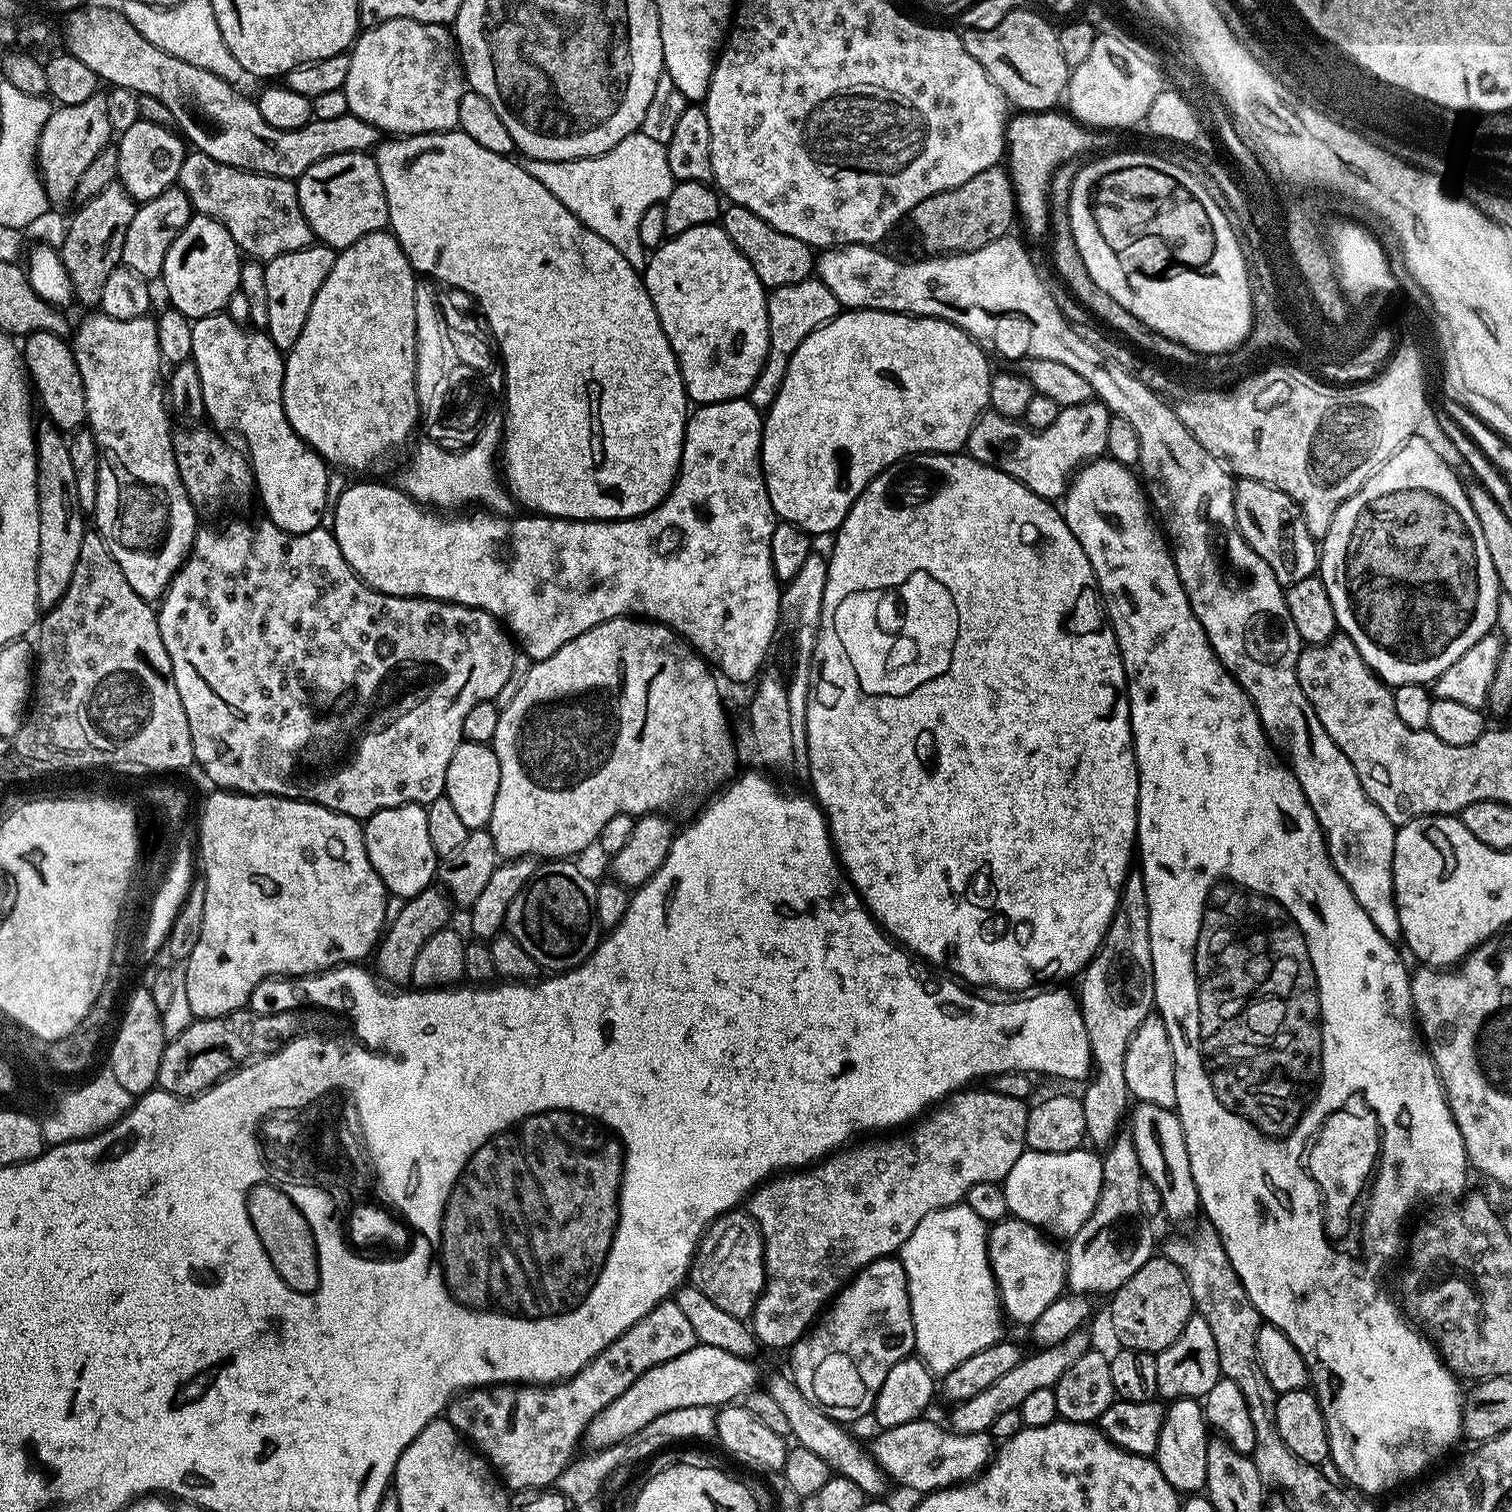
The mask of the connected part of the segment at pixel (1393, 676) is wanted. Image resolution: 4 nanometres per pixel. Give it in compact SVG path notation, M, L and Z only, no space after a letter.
M1417 434L1412 439L1407 440L1354 495L1346 502L1342 502L1342 506L1338 506L1338 510L1334 514L1334 522L1330 522L1330 530L1325 534L1318 548L1318 575L1322 583L1326 586L1326 594L1330 598L1330 606L1334 606L1334 614L1336 615L1339 631L1352 639L1354 646L1358 646L1358 654L1362 654L1362 658L1368 663L1369 668L1389 686L1398 684L1431 685L1432 681L1440 677L1442 670L1446 670L1446 666L1454 666L1454 662L1458 662L1458 658L1462 658L1462 654L1466 654L1466 650L1470 650L1470 646L1474 646L1474 642L1478 642L1483 636L1489 635L1497 627L1496 615L1498 614L1499 596L1501 594L1500 579L1494 570L1494 562L1490 562L1490 550L1486 550L1486 538L1482 538L1482 526L1478 526L1478 514L1474 514L1474 506L1470 506L1470 498L1468 497L1465 481L1462 482L1456 477L1455 470L1436 453L1435 446L1430 441L1423 440L1422 436Z

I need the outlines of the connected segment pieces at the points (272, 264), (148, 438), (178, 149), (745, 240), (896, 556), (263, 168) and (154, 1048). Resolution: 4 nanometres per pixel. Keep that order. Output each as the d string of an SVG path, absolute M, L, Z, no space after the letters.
M313 242L307 248L287 252L264 264L269 315L266 331L274 346L287 350L298 342L298 334L302 334L302 326L306 326L306 314L310 314L310 306L314 306L314 294L322 290L322 282L326 282L335 261L333 249Z
M102 311L95 315L86 317L77 328L75 325L70 336L74 362L78 362L78 374L82 374L82 386L86 390L86 424L94 434L100 455L94 528L126 574L126 582L134 586L134 594L143 600L156 602L192 549L198 527L198 510L186 494L186 486L182 486L178 462L174 458L174 427L166 403L166 388L162 382L160 385L162 359L155 319L146 315L119 320Z
M140 119L130 126L130 130L119 133L114 147L118 150L118 182L133 200L143 202L158 198L162 190L173 187L179 181L186 144L173 129Z
M729 203L722 212L724 232L738 246L738 250L754 266L754 274L763 282L765 289L771 290L778 286L790 286L794 282L809 279L814 272L814 250L806 242L798 238L790 238L790 234L782 234L782 230L774 230L754 210L746 210L742 206Z
M917 454L896 464L896 476L908 476L908 468L912 468L912 472L916 472L916 476L920 476L920 472L924 472L924 476L928 476L928 472L932 472L932 476L944 476L944 480L940 480L940 484L944 484L944 488L940 488L940 492L936 492L936 500L928 500L928 504L920 504L920 508L908 508L908 512L892 512L892 508L888 508L888 500L884 500L884 496L888 496L888 491L890 491L888 480L892 480L892 476L878 475L866 486L866 490L862 490L862 494L854 502L850 514L846 514L842 526L834 533L836 541L832 544L832 556L827 557L828 573L826 574L826 590L822 594L820 629L812 651L811 667L814 669L814 675L806 710L806 740L808 742L806 776L807 779L812 779L813 790L811 789L811 791L814 793L816 803L824 809L824 814L828 817L828 832L832 835L832 846L836 850L836 855L848 879L860 893L861 900L868 907L877 924L897 944L907 948L919 959L937 969L945 968L945 970L940 970L961 981L969 980L969 982L964 981L969 985L989 984L992 988L1001 988L1004 991L1001 993L1004 994L1024 994L1037 986L1048 986L1053 982L1068 982L1064 980L1070 979L1071 976L1079 977L1083 973L1090 961L1095 958L1096 952L1104 940L1114 910L1118 906L1124 879L1128 877L1134 864L1134 849L1137 847L1136 807L1140 793L1140 775L1136 765L1136 748L1132 744L1128 675L1124 673L1124 663L1120 657L1116 635L1111 624L1108 623L1102 597L1096 587L1094 570L1090 566L1078 538L1074 538L1070 526L1066 526L1061 509L1055 503L1043 500L1038 494L1034 494L1026 486L1022 486L1022 482L1018 482L1010 474L993 468L991 464L978 462L973 456L967 454Z
M85 6L81 8L76 8L71 12L67 13L63 17L64 20L64 45L63 47L73 56L74 58L82 58L82 62L86 62L86 66L90 66L90 70L94 70L94 74L100 77L101 81L105 85L111 86L113 88L125 88L131 92L135 92L137 96L140 95L150 95L153 98L158 98L160 102L163 103L170 110L175 120L175 127L179 129L182 133L183 139L187 141L189 145L195 151L206 154L210 158L214 158L219 164L225 164L226 166L234 166L235 168L240 168L244 172L261 172L267 176L281 176L287 180L295 181L300 177L306 170L310 170L310 166L314 162L322 162L322 158L330 158L334 154L346 154L347 152L368 152L369 150L375 149L376 145L380 143L382 139L382 133L380 129L376 128L372 124L367 124L362 122L362 118L353 116L351 114L343 116L342 118L333 118L330 122L322 122L321 120L311 120L306 126L302 126L297 132L283 132L278 130L274 126L270 126L270 122L266 122L266 118L262 118L262 114L258 110L255 99L243 96L239 91L241 90L237 85L227 84L220 77L216 77L214 74L210 73L209 70L198 69L197 66L190 66L187 62L179 61L178 58L172 57L168 53L164 53L163 50L159 49L158 46L152 45L146 40L130 24L127 18L124 17L120 10L115 7L112 8L92 8L92 6Z
M147 987L140 988L129 998L128 1005L124 1008L124 1017L120 1020L116 1041L112 1044L112 1061L110 1061L115 1077L133 1098L139 1098L157 1087L158 1062L162 1062L165 1043L161 1009L154 1006L151 991Z

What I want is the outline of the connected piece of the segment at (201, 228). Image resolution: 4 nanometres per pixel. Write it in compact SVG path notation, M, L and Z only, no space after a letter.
M193 215L190 223L174 238L166 250L163 278L170 290L170 305L191 321L224 312L230 298L238 291L242 253L234 238L214 218Z

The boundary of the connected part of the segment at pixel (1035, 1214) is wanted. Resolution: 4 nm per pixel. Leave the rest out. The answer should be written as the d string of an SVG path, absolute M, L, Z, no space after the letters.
M1084 1146L1058 1154L1026 1150L1002 1181L1008 1211L1015 1219L1032 1224L1049 1237L1067 1242L1086 1226L1086 1218L1094 1214L1102 1190L1103 1165L1103 1159Z

